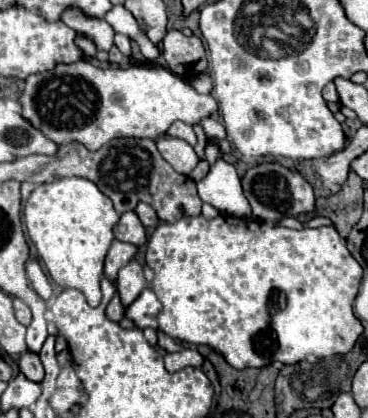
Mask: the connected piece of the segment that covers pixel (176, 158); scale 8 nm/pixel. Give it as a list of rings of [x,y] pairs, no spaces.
[[[167,135],[159,137],[157,149],[159,149],[161,157],[181,175],[189,175],[193,171],[193,167],[197,165],[197,155],[195,155],[193,147],[183,139],[167,137]]]

